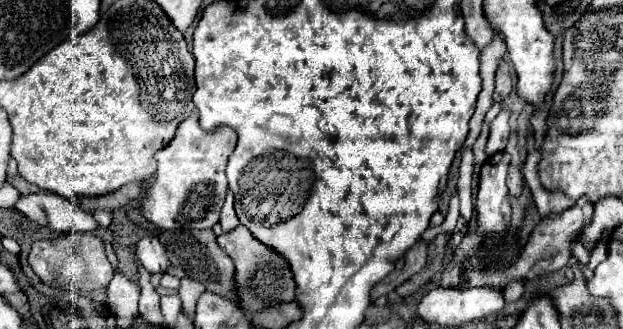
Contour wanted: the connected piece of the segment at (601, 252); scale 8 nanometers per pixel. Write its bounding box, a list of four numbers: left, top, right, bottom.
[589,242,607,270]

